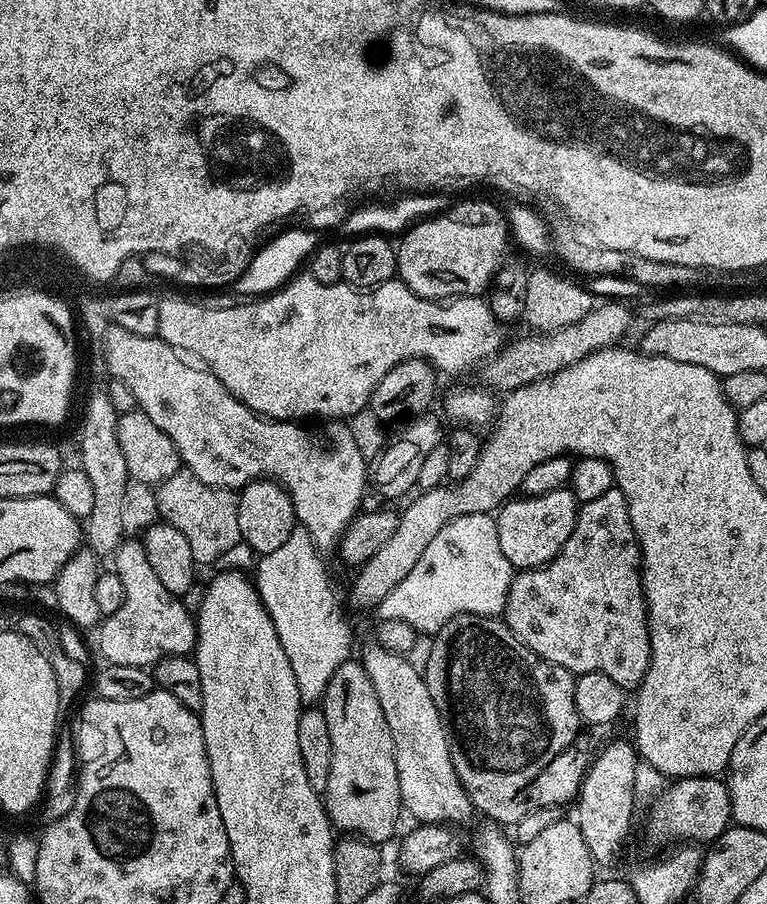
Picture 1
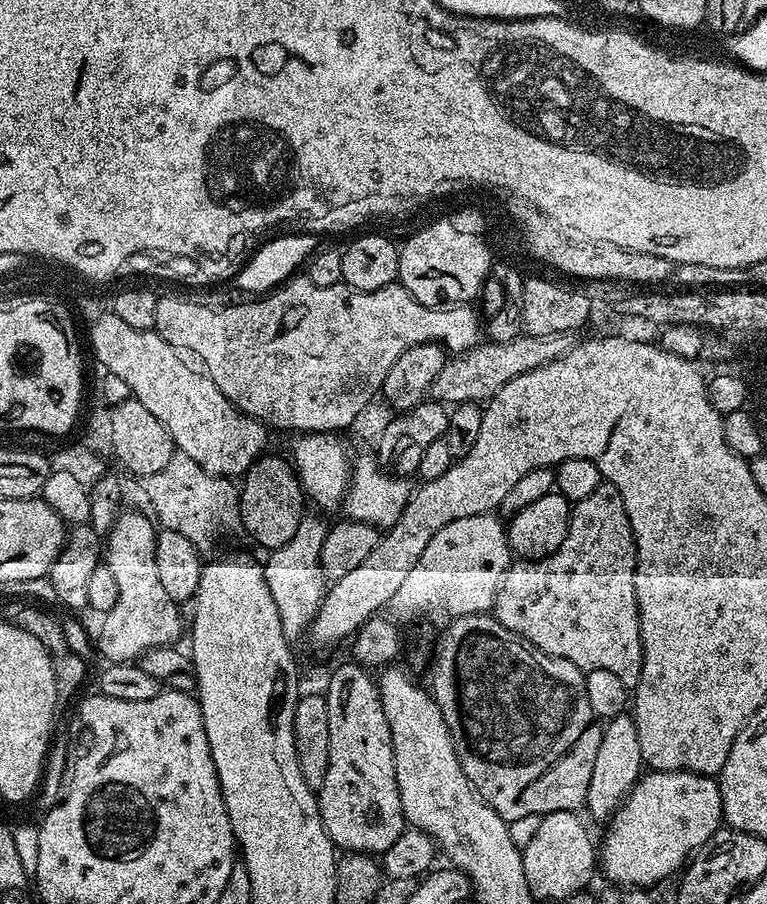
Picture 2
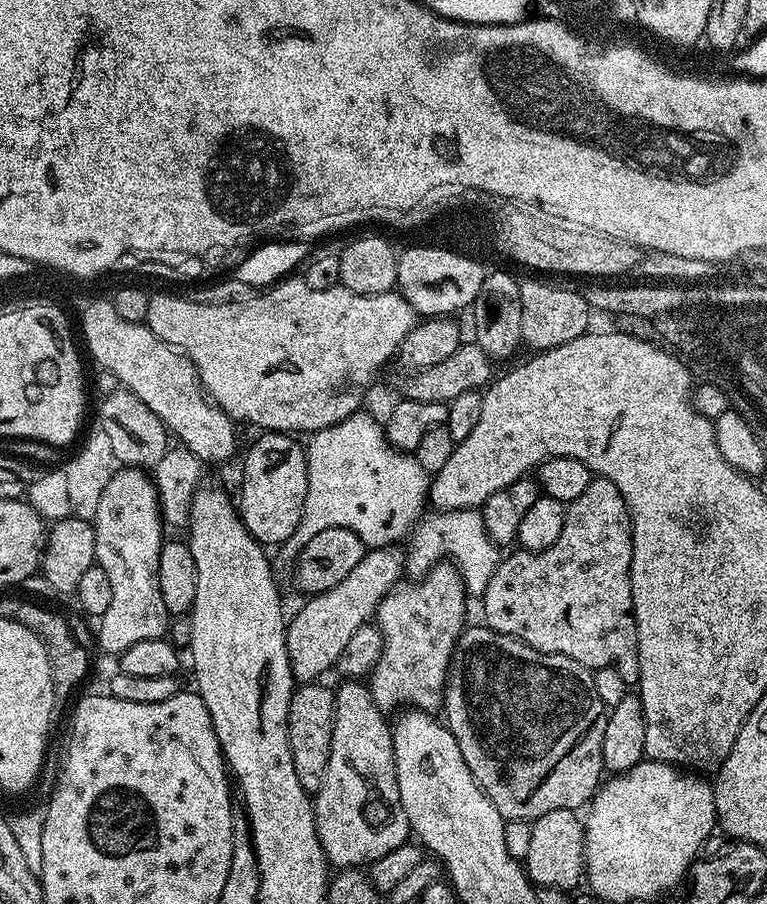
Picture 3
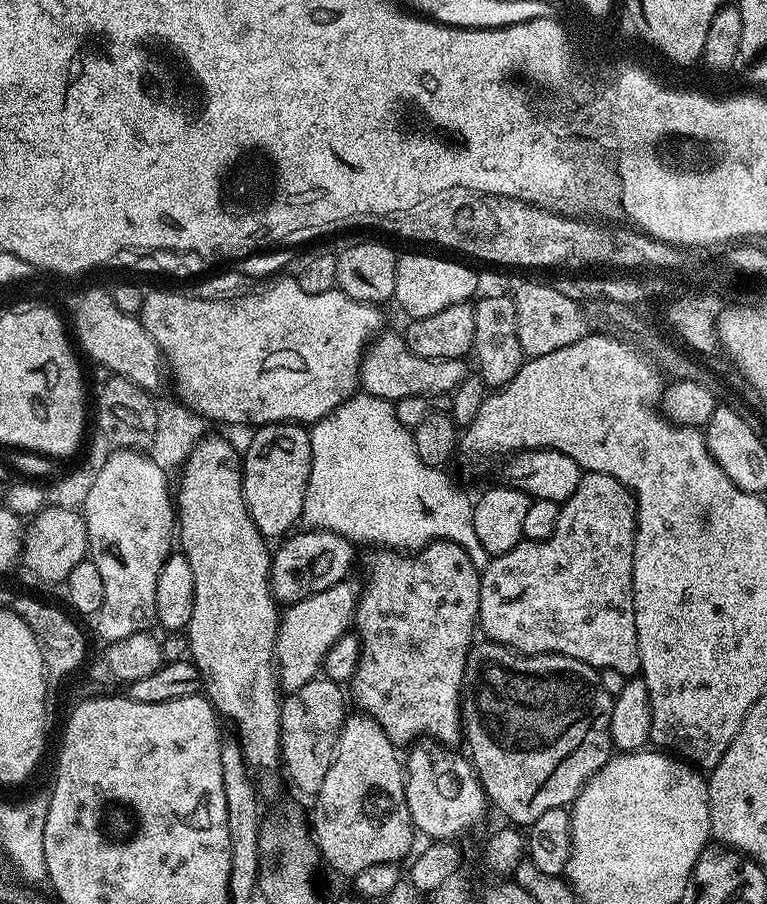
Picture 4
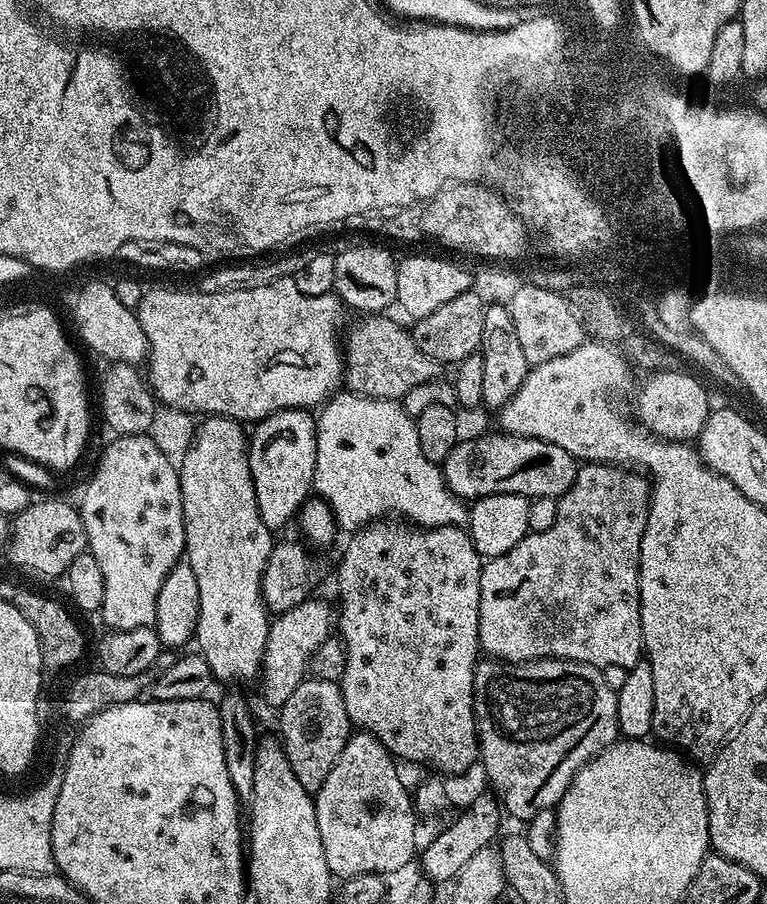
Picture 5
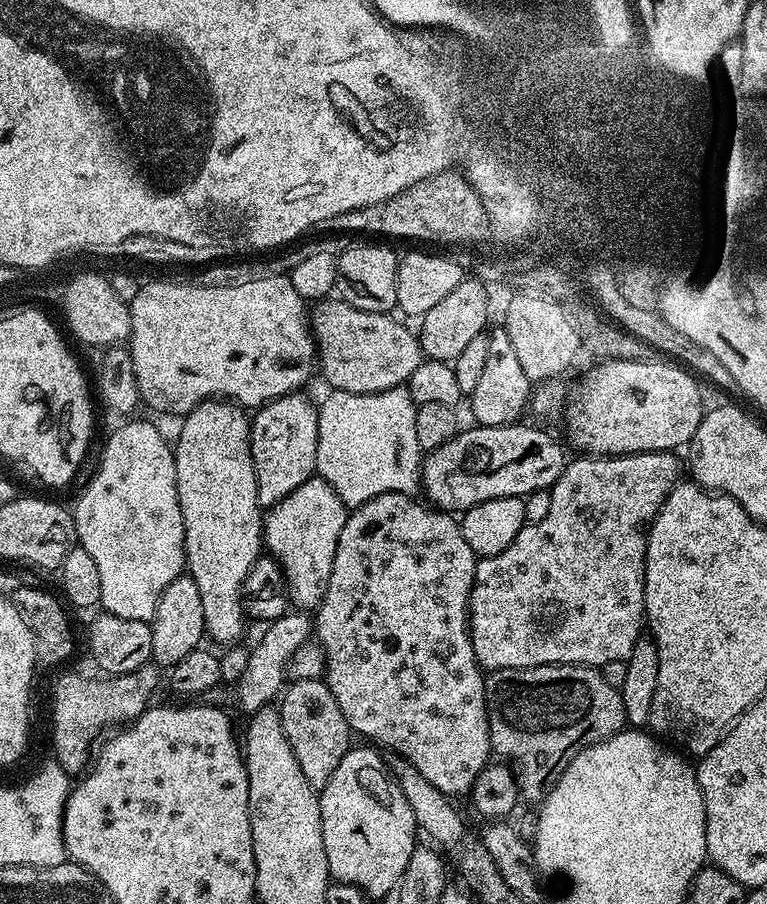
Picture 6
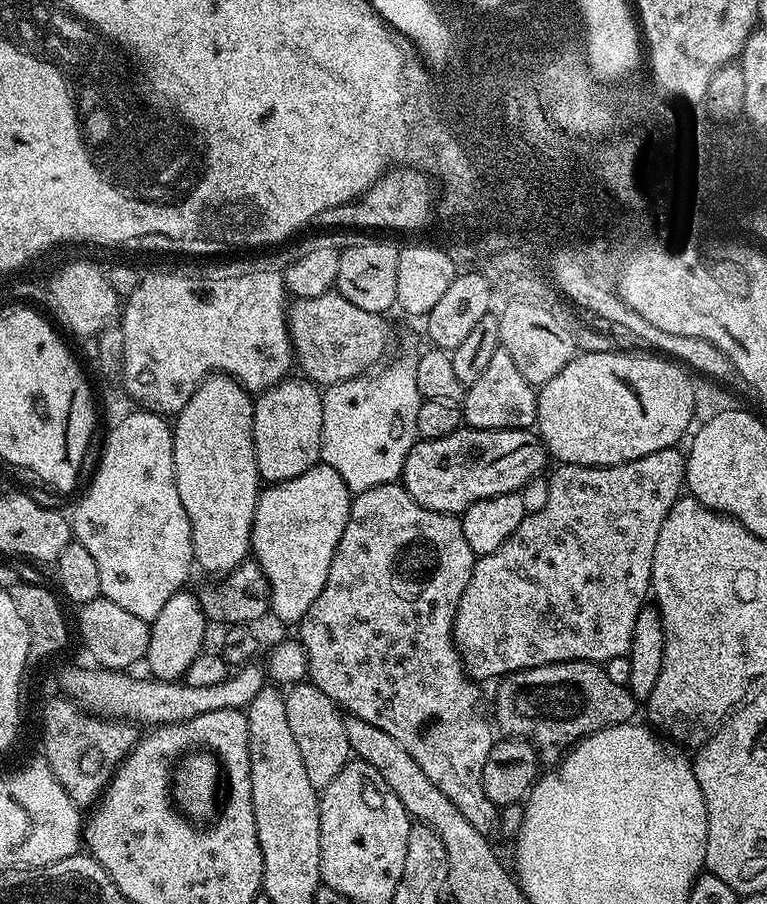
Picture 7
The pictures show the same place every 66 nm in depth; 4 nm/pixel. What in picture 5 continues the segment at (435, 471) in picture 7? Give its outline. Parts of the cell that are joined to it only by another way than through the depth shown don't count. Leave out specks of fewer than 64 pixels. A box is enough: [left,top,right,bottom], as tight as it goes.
[442,434,578,502]

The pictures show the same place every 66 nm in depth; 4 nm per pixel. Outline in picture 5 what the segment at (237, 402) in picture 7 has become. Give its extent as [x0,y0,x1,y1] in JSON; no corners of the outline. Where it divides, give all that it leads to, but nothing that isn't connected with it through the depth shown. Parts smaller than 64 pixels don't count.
[178,415,274,681]

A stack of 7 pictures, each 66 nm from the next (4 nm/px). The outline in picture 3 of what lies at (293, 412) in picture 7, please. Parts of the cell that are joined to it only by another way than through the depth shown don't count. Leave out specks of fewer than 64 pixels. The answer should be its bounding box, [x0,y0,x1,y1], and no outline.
[238,430,308,546]

